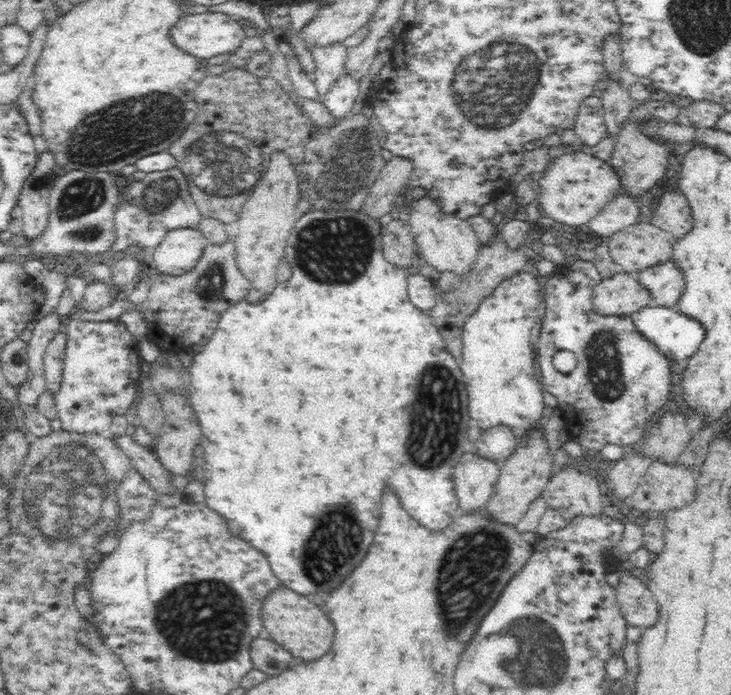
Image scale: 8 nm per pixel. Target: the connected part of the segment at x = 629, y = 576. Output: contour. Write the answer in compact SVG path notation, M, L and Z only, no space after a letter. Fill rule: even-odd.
M622 569L615 592L620 613L628 626L636 626L642 630L656 624L658 603L647 584L640 581L638 573Z

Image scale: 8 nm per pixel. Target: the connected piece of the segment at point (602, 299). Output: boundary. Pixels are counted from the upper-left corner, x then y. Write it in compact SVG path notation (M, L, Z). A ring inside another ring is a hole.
M620 272L602 279L594 288L592 305L602 315L631 315L652 305L650 291L643 288L634 273Z

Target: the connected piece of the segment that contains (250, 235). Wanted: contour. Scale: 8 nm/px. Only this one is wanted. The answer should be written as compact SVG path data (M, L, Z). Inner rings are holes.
M272 151L266 159L261 179L258 179L246 204L243 205L237 221L236 237L234 237L236 262L243 276L252 282L253 288L270 294L278 284L276 266L278 260L284 257L282 254L286 242L300 218L296 206L304 195L305 193L298 187L298 175L294 171L294 164L290 161L290 157L284 151Z

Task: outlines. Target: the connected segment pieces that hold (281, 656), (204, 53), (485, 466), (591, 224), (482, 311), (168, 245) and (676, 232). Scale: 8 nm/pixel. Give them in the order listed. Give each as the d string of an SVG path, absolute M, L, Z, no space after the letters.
M256 637L250 644L250 658L254 669L274 677L289 668L288 664L292 661L293 654L270 638Z
M218 12L184 15L170 28L170 39L176 47L203 60L218 54L233 53L249 34L250 30L242 25L240 20Z
M473 449L464 453L455 464L453 476L460 512L484 512L500 473L499 462L481 457Z
M619 192L596 217L589 220L585 228L590 228L590 235L605 239L637 224L640 206L636 197L630 193Z
M532 268L518 271L512 278L498 284L490 296L481 300L462 328L464 348L460 368L466 378L470 416L483 431L506 425L520 438L527 430L543 424L543 388L536 378L538 370L532 366L534 358L528 342L538 320L538 306L544 293L542 285Z
M197 228L170 230L152 254L152 270L171 276L181 276L196 266L202 257L206 239Z
M666 192L654 210L651 224L672 235L674 240L686 235L694 224L688 199L682 193Z

